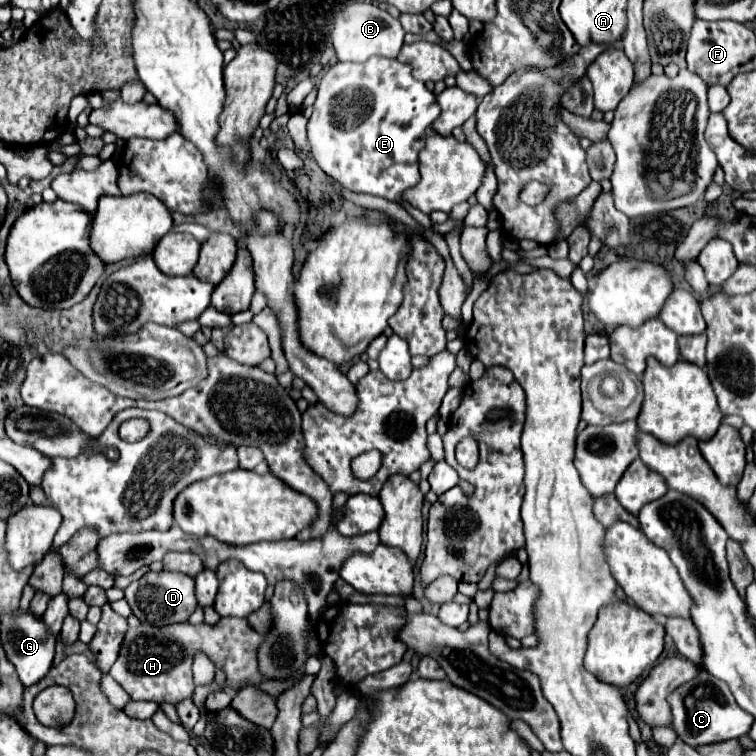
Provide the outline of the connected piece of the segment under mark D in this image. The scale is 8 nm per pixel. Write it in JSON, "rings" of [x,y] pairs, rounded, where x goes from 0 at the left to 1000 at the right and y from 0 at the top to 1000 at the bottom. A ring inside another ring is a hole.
{"rings":[[[209,755],[209,758],[193,758],[188,766],[175,769],[167,779],[167,795],[175,806],[175,811],[188,821],[206,829],[222,829],[230,824],[243,824],[262,803],[259,782],[257,782],[257,766],[238,758],[225,755]]]}

